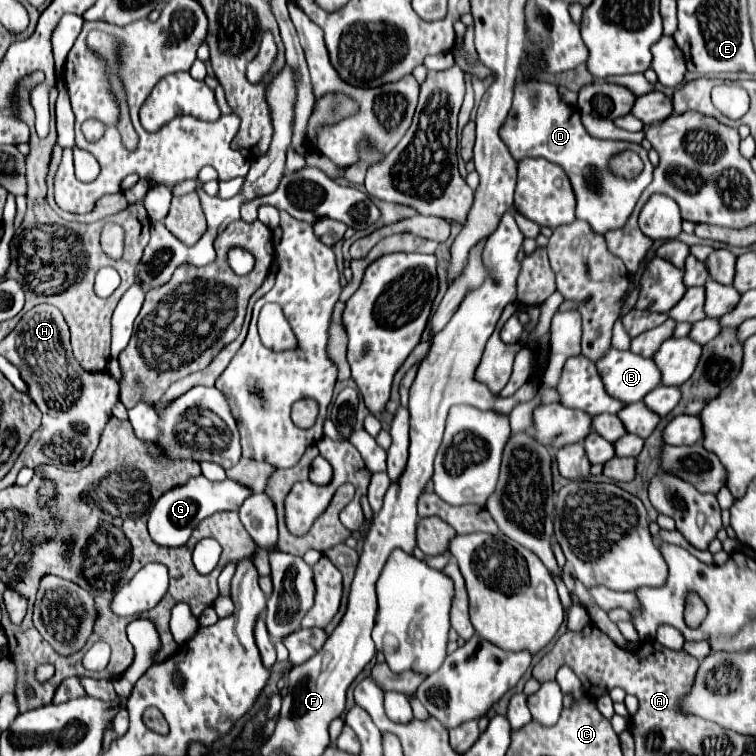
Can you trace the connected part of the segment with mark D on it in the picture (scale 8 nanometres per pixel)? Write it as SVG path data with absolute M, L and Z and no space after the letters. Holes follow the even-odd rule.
M519 81L515 85L509 117L501 127L499 135L503 137L513 159L519 161L525 157L543 157L559 165L573 185L573 193L577 199L577 219L587 221L591 229L601 235L605 235L609 229L619 229L625 225L639 195L651 183L653 165L647 157L647 151L639 143L605 141L591 137L581 125L577 109L563 103L557 87L551 83ZM623 151L635 151L643 159L643 171L631 181L623 177L607 177L607 163Z

